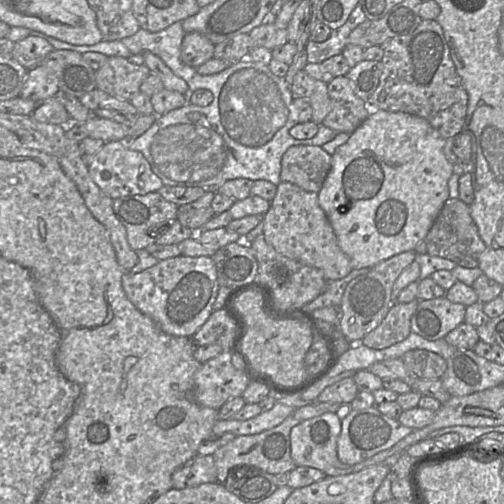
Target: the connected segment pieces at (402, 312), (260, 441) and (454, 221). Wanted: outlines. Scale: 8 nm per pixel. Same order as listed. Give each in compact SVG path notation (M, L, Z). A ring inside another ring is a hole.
M414 299L408 303L393 303L383 321L365 335L360 343L380 350L406 339L412 332L411 317L417 309L418 302L418 299Z
M292 414L274 428L259 434L236 436L228 444L217 449L213 454L217 470L217 482L224 485L229 471L240 466L255 467L273 475L289 473L295 467L291 458L290 432L300 422L302 421L295 419Z
M449 198L445 202L426 237L414 248L416 254L442 257L465 268L477 267L484 250L485 244L471 216L470 207L457 198Z

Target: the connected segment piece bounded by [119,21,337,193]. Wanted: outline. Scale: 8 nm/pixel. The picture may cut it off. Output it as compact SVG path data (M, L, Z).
M179 21L158 32L140 28L134 35L120 40L132 55L142 54L145 51L157 55L176 76L187 82L189 91L206 89L210 90L214 96L208 106L198 106L187 102L180 108L157 116L152 126L142 135L119 140L130 150L143 154L152 171L162 180L163 185L201 187L205 192L216 193L218 188L228 180L248 178L253 181L267 180L277 186L281 182L282 156L290 147L322 146L335 138L337 132L323 124L319 125L317 134L310 139L295 139L289 134L289 130L298 123L291 90L284 78L273 74L268 66L261 62L243 59L217 74L199 74L196 68L186 65L181 59L181 44L184 35L182 22Z

